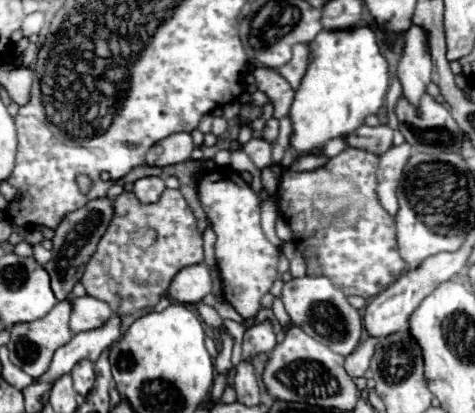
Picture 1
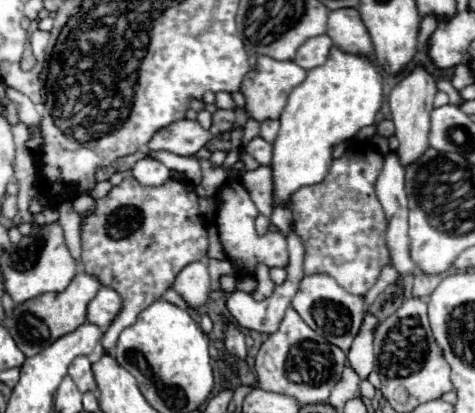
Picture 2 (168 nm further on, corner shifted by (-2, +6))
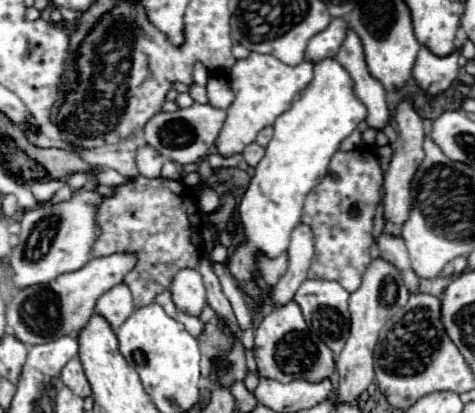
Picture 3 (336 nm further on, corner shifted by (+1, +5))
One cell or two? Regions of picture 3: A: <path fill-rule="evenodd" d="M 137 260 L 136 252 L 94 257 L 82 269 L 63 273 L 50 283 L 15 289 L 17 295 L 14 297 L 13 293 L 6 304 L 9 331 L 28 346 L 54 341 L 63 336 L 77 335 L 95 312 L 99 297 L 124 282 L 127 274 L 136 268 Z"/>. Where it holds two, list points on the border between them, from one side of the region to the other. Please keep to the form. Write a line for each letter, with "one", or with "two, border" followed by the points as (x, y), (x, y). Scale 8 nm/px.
A: one

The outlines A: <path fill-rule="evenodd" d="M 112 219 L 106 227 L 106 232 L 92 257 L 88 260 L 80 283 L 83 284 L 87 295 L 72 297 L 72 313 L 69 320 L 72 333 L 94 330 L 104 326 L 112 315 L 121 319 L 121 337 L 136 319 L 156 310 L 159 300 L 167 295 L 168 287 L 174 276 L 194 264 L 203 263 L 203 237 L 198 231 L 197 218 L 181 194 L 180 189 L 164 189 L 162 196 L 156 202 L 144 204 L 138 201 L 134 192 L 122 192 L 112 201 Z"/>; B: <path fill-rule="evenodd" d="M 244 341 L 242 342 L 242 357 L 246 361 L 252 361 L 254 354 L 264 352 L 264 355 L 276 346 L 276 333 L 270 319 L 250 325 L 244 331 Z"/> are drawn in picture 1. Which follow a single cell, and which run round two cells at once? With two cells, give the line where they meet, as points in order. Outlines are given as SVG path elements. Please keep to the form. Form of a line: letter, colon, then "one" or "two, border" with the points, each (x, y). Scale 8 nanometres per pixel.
A: two, border (87, 295), (101, 298), (111, 308), (113, 314)
B: one

